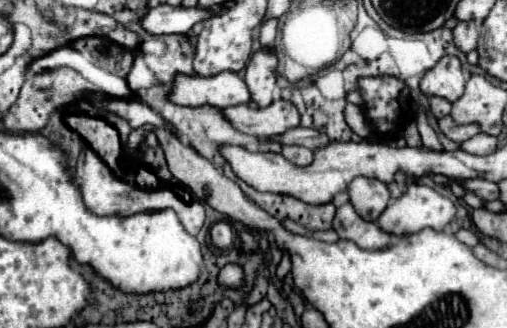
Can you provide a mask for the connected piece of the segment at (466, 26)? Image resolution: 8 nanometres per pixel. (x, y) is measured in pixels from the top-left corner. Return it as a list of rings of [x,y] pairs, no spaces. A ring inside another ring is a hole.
[[[459,21],[457,27],[453,29],[455,35],[455,47],[459,47],[459,51],[469,53],[477,47],[477,25],[473,21]]]

